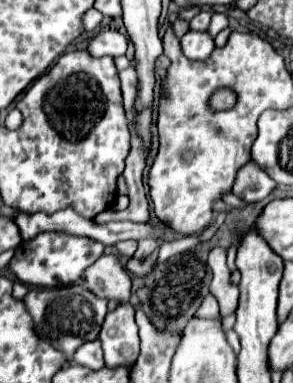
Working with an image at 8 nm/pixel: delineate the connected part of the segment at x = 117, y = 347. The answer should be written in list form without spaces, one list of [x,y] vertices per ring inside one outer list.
[[[122,303],[110,311],[102,323],[98,339],[102,341],[106,367],[134,363],[140,355],[140,337],[138,325],[134,321],[134,307],[130,303]]]

